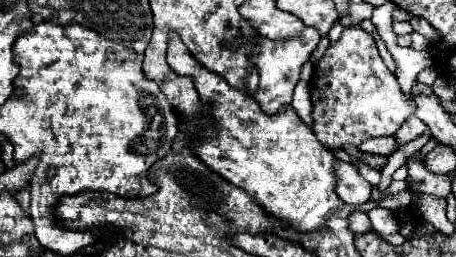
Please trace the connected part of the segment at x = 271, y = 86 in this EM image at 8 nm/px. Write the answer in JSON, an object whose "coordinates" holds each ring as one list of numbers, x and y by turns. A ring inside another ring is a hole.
{"coordinates":[[309,26,303,30,303,34,289,38,289,40,269,40,269,38,259,38,255,54,251,54,253,62,259,68,259,90,253,94,253,98,261,104,261,110,267,114,275,114,281,106,291,102,293,96,293,88,299,80,299,70,301,66,309,60,311,52,317,48,319,44,319,30]]}

